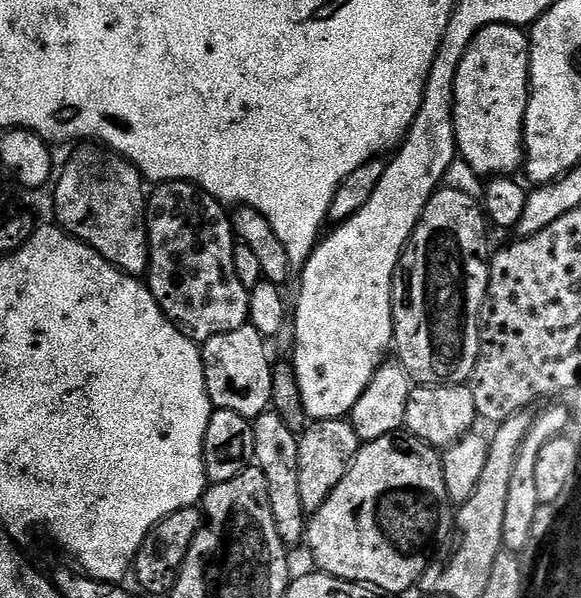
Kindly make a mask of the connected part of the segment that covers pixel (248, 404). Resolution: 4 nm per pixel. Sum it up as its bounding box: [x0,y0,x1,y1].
[202,325,273,420]

